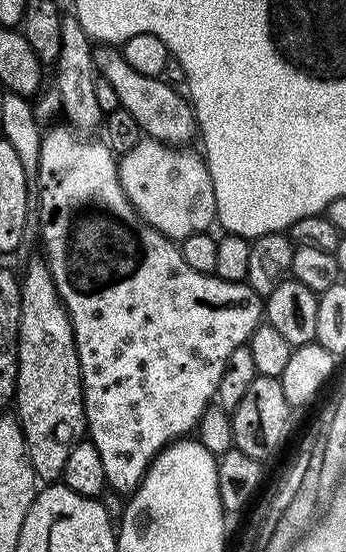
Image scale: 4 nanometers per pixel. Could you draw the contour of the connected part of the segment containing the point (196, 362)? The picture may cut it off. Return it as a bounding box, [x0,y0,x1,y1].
[37,124,265,495]

